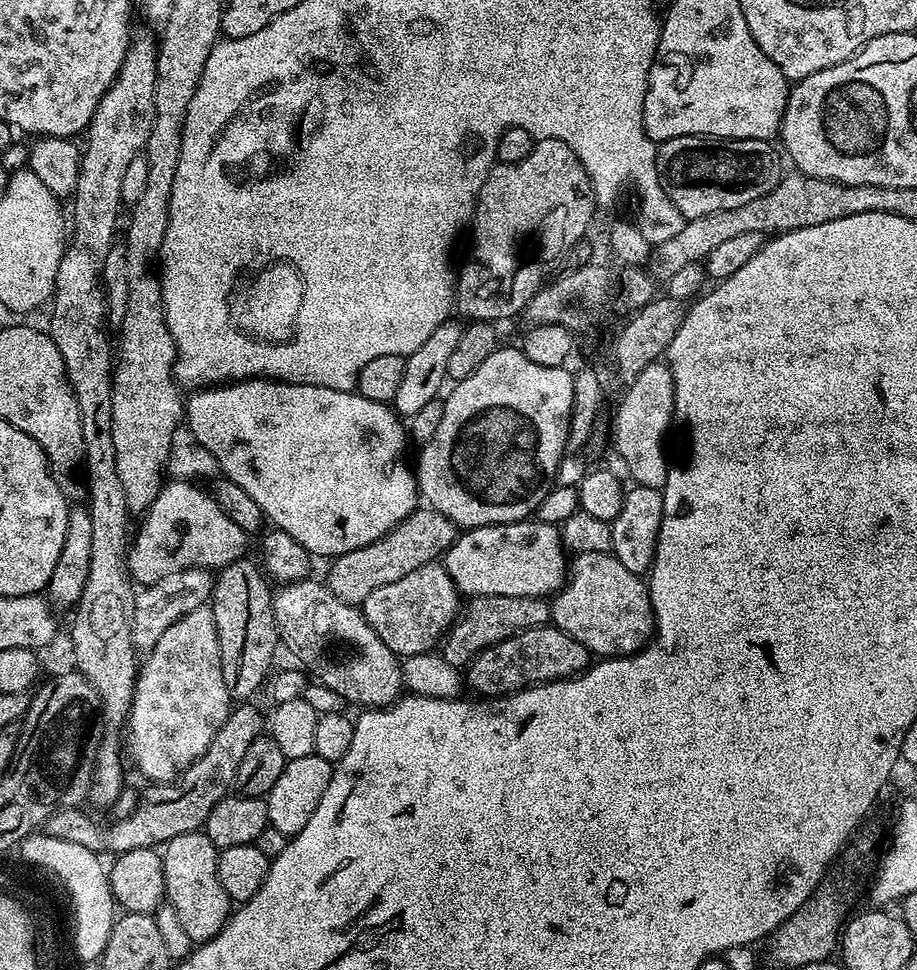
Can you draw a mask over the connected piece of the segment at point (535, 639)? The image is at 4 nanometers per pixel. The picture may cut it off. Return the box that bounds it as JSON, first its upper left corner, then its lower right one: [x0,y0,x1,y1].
[466,626,590,698]

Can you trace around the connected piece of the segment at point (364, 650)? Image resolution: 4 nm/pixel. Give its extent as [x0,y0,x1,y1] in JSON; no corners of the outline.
[272,578,402,709]

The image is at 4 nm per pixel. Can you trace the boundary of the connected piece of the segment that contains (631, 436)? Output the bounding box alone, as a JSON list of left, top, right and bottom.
[612,362,676,489]

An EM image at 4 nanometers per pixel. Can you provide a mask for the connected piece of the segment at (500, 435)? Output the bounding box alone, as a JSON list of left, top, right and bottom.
[414,346,574,530]

